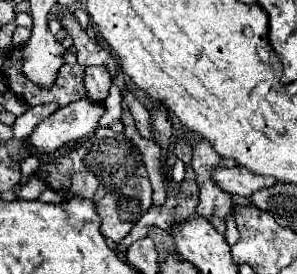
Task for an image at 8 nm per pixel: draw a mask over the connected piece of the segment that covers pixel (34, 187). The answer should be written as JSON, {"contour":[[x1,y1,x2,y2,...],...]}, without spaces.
{"contour":[[31,176,27,180,27,184,25,184,25,188,21,188,21,192,17,194,17,198,37,198,43,188,45,188,45,182,35,178,35,176]]}

